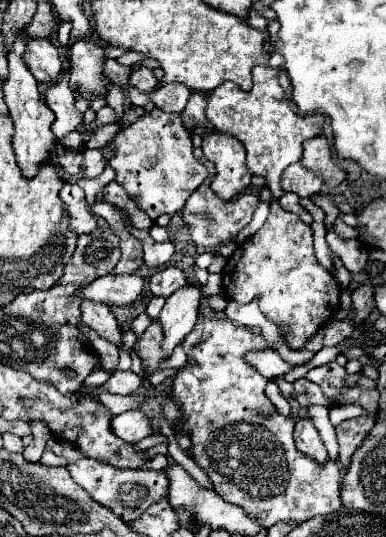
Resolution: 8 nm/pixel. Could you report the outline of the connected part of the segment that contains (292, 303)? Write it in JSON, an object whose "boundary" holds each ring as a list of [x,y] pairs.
{"boundary":[[[275,198],[269,206],[269,216],[259,232],[255,232],[249,240],[237,246],[233,256],[227,260],[223,268],[223,290],[229,298],[233,298],[239,304],[247,304],[251,300],[259,302],[261,312],[273,320],[275,324],[285,324],[291,328],[287,344],[291,348],[303,348],[311,334],[315,334],[329,318],[333,318],[339,312],[339,284],[315,258],[313,252],[313,230],[309,224],[305,224],[295,212],[285,210],[279,200]]]}

